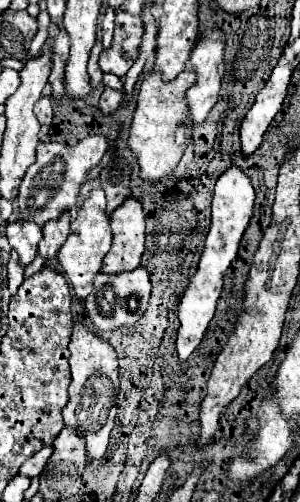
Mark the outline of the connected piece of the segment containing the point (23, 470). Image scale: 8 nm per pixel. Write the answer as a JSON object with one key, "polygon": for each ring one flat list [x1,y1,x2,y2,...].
{"polygon":[[44,446,42,450,38,450,32,458,28,458,22,466,20,466,20,474,26,476,26,478,34,478,34,476,40,476,46,460,50,458,52,454,52,446]]}

